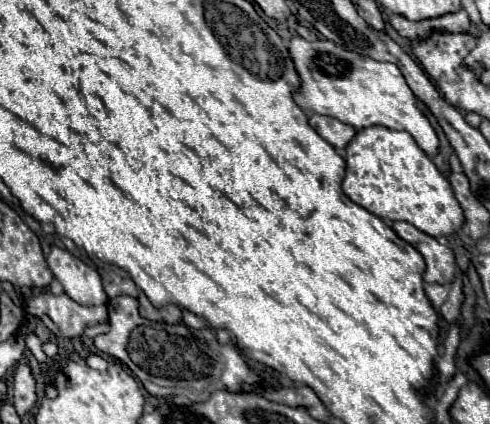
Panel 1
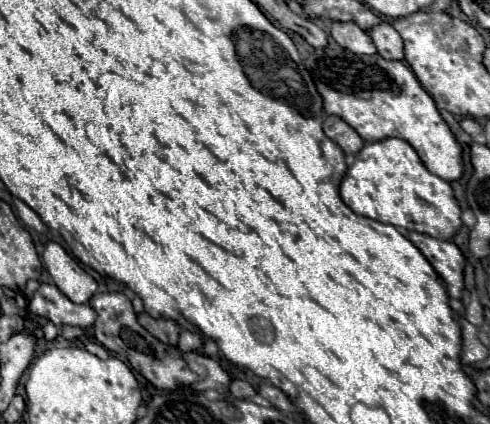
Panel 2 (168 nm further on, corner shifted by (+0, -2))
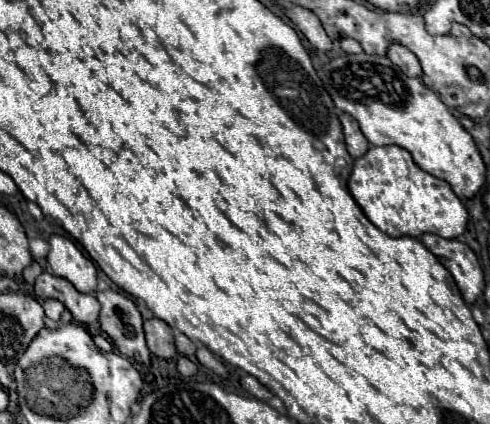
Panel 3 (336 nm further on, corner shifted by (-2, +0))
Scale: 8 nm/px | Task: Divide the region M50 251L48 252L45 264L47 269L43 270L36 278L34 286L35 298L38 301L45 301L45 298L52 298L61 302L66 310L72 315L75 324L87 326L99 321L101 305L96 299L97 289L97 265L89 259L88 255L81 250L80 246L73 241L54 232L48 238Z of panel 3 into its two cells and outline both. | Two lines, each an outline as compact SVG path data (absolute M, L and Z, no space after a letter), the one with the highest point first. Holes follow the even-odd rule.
M54 232L48 238L50 251L45 264L47 269L60 278L71 282L80 294L95 295L97 289L97 265L89 259L80 246Z
M48 269L41 273L33 284L38 301L45 301L45 298L58 300L70 312L75 324L87 326L100 320L101 305L96 295L80 294L71 282L56 276Z

